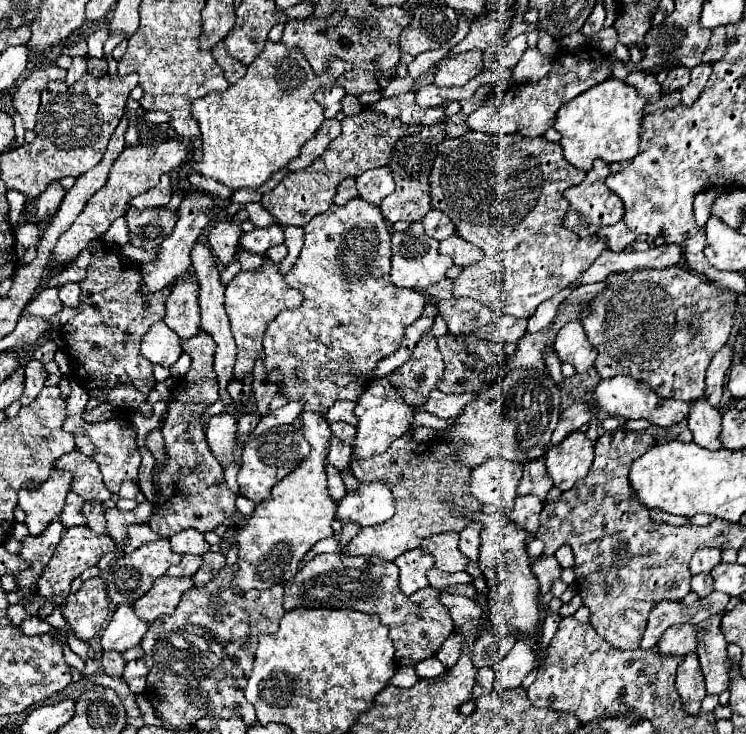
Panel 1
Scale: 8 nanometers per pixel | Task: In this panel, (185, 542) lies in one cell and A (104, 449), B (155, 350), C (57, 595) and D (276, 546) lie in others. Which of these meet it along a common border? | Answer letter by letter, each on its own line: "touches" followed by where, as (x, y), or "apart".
A: apart
B: apart
C: apart
D: apart

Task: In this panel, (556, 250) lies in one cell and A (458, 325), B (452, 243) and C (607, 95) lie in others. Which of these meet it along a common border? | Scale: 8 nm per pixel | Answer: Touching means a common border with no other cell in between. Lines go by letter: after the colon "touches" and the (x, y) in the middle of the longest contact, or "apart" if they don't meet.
A: touches (481, 302)
B: touches (474, 245)
C: touches (568, 161)

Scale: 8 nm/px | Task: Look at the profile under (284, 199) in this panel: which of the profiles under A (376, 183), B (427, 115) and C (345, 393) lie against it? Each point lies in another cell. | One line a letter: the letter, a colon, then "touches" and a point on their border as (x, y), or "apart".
A: touches (371, 169)
B: touches (393, 118)
C: touches (318, 214)

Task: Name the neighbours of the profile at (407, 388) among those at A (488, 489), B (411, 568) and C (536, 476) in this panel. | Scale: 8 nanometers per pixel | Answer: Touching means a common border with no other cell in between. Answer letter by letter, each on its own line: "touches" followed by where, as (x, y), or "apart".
A: apart
B: apart
C: apart

